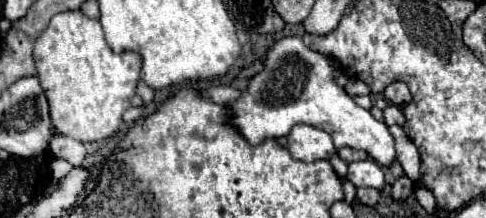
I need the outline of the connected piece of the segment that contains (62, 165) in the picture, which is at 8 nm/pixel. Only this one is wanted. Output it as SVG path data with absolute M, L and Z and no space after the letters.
M54 158L54 160L50 162L50 172L52 172L52 176L54 176L56 180L64 178L72 168L74 168L74 166L72 166L68 160L58 160L58 158Z

